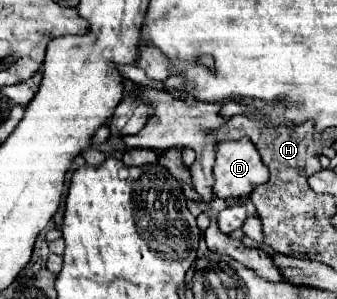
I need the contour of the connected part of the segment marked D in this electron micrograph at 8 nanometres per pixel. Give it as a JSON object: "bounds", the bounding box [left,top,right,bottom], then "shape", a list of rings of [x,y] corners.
{"bounds":[215,138,269,198],"shape":[[[249,138],[221,142],[215,158],[215,186],[217,198],[241,198],[249,196],[255,186],[269,180],[269,168],[261,162],[261,156]]]}

